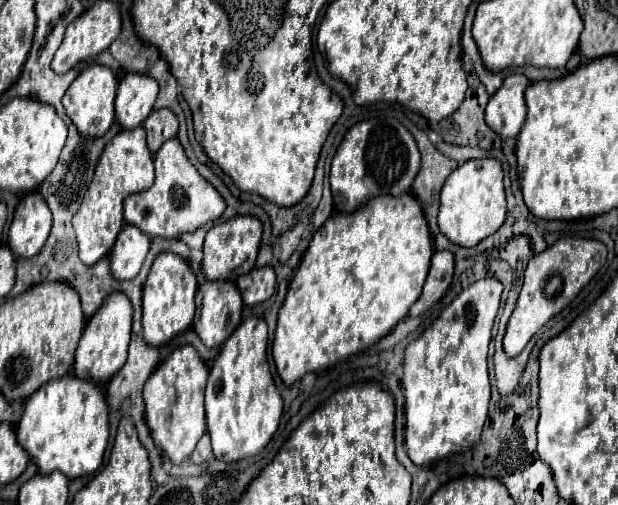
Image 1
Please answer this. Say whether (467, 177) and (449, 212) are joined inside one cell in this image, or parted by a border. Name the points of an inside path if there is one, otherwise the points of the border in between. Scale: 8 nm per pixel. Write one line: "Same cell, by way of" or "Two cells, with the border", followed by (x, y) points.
Same cell, by way of (455, 197), (452, 214)

